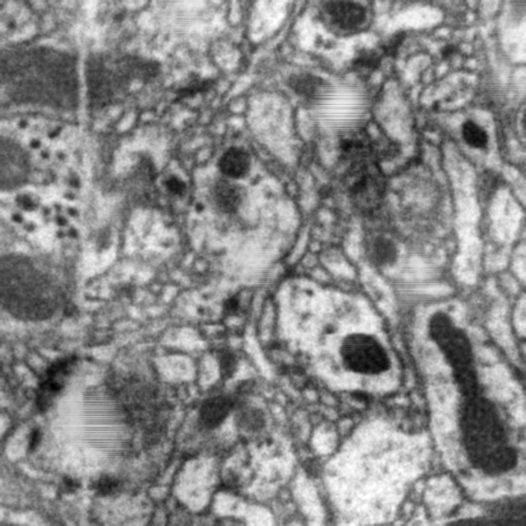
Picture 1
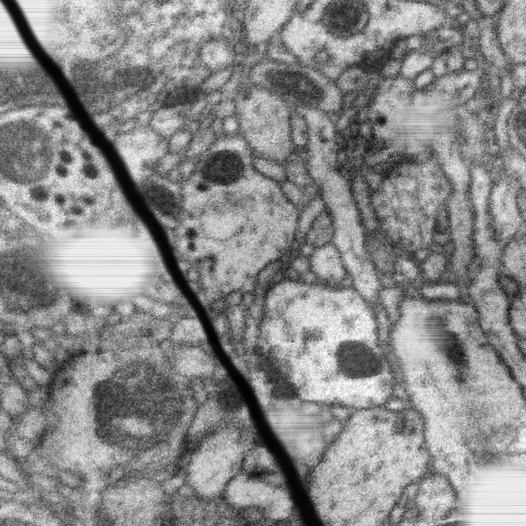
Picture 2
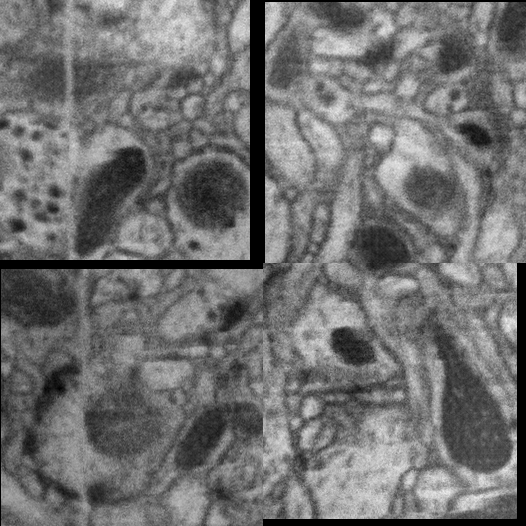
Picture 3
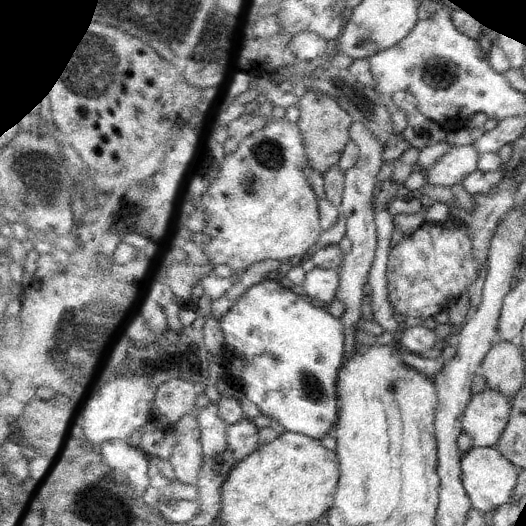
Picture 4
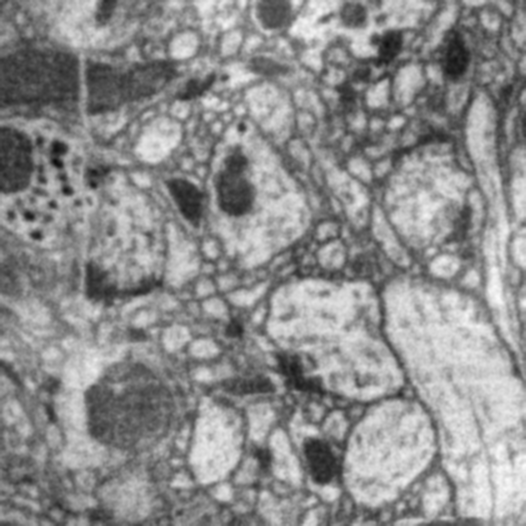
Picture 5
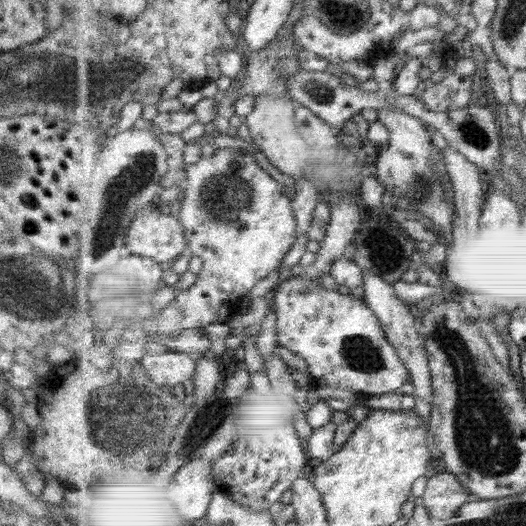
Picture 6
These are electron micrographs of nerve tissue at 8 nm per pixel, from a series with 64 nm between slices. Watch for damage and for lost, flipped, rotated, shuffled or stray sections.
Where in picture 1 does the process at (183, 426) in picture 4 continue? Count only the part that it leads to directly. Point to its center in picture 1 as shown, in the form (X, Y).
(306, 491)

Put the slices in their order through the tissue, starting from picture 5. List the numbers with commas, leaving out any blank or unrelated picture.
5, 4, 2, 1, 6, 3

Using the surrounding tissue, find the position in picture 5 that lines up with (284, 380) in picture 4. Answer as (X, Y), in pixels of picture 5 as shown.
(343, 359)

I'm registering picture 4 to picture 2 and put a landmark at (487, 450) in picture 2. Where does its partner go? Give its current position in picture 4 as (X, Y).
(382, 525)

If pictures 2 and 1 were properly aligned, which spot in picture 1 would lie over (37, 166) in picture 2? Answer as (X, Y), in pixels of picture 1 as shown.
(21, 176)

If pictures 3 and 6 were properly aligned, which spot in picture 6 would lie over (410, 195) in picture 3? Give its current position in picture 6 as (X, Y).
(408, 193)

